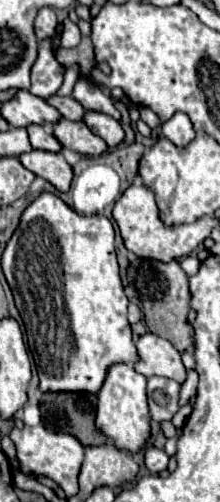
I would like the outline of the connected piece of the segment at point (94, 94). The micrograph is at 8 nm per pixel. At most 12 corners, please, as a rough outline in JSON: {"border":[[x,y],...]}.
{"border":[[81,77],[71,93],[85,109],[121,119],[111,97]]}

